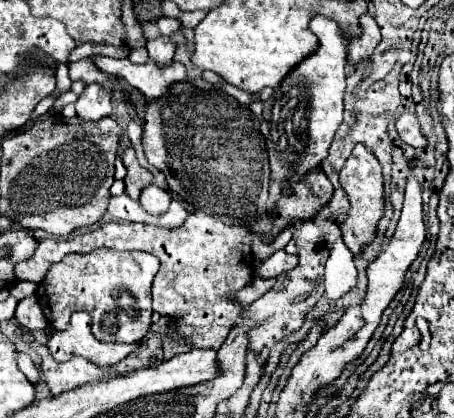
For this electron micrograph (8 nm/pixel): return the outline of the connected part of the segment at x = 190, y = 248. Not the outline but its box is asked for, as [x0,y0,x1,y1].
[16,211,254,349]

